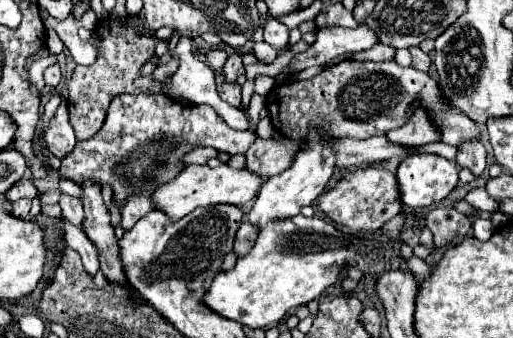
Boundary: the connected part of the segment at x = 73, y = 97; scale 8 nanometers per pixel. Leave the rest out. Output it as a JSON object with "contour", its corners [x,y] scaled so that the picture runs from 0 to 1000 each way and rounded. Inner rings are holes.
{"contour":[[[209,47],[205,59],[189,65],[185,95],[193,95],[193,118],[197,118],[185,183],[177,195],[146,195],[146,213],[131,249],[135,361],[146,385],[150,414],[173,414],[189,396],[189,385],[205,361],[216,290],[224,290],[228,278],[267,278],[267,272],[314,278],[314,254],[318,254],[294,219],[275,213],[275,195],[290,183],[294,166],[302,160],[306,107],[279,77],[279,59],[271,47],[248,47],[248,53]],[[259,95],[287,95],[287,112]]]}

